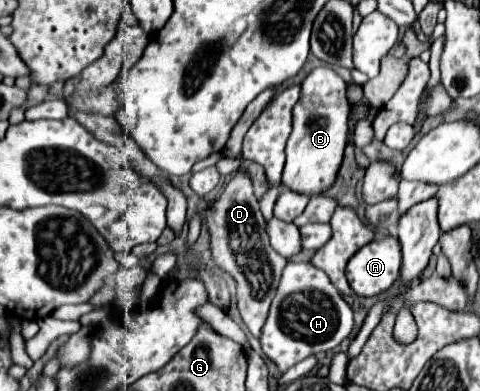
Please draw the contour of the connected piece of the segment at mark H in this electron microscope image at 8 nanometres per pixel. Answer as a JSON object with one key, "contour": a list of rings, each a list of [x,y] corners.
{"contour":[[[288,261],[282,271],[276,297],[270,305],[268,319],[260,335],[260,345],[264,355],[276,363],[280,373],[284,373],[308,355],[338,347],[350,335],[352,327],[352,309],[340,291],[330,283],[326,273],[310,263]]]}

